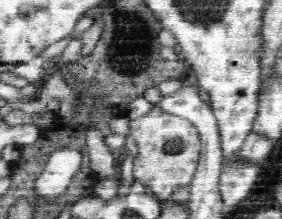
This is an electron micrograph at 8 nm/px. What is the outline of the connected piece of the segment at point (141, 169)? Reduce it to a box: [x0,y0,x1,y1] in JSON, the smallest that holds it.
[129,105,201,202]

